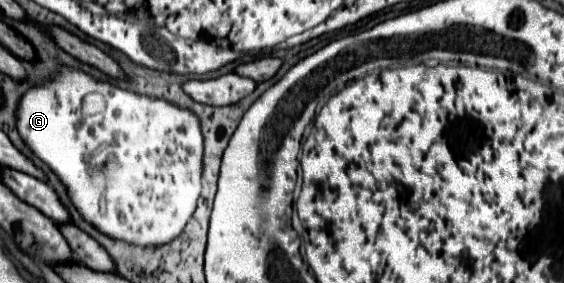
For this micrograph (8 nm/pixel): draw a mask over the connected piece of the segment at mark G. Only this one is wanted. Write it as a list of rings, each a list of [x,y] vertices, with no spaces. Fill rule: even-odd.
[[[58,64],[56,70],[44,78],[44,82],[30,86],[22,94],[16,108],[16,130],[26,146],[50,166],[66,188],[70,188],[70,184],[76,188],[74,194],[70,192],[70,200],[80,216],[112,240],[142,248],[170,244],[184,232],[196,210],[196,198],[200,198],[202,192],[204,134],[200,130],[200,120],[188,108],[176,106],[162,98],[122,90],[80,68]],[[88,92],[104,94],[106,110],[96,116],[88,116],[84,126],[74,128],[74,124],[82,120],[80,102]]]

